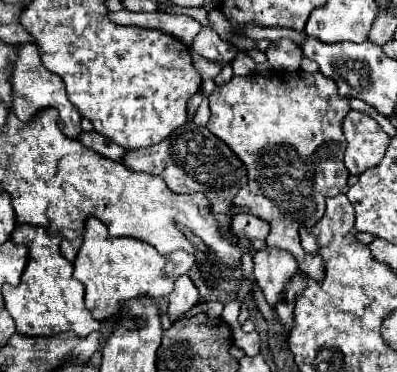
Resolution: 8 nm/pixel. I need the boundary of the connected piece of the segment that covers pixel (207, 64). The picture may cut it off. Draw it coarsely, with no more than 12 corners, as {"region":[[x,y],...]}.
{"region":[[191,51],[195,71],[203,81],[217,77],[221,63],[203,59]]}

